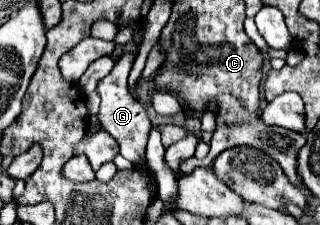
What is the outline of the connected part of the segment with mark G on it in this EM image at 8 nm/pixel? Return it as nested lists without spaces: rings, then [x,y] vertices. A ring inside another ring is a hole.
[[[124,54],[114,64],[114,70],[104,80],[100,80],[96,92],[102,98],[100,114],[98,114],[100,122],[102,122],[102,128],[118,142],[118,146],[122,150],[122,156],[126,160],[130,160],[134,166],[140,166],[140,164],[144,164],[144,150],[146,150],[146,142],[148,142],[148,134],[152,130],[152,124],[146,116],[144,106],[130,94],[130,88],[128,88],[128,82],[126,82],[126,78],[130,74],[130,68],[132,68],[132,62],[134,62],[134,56]]]

